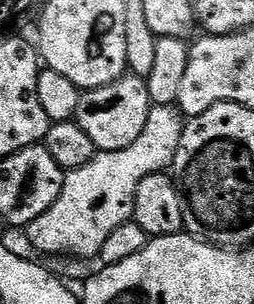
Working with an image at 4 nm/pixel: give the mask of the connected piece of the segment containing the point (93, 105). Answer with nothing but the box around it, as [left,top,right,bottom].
[76,74,151,152]

